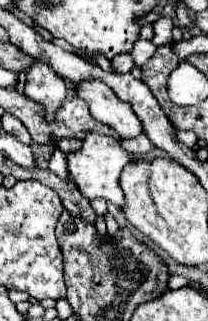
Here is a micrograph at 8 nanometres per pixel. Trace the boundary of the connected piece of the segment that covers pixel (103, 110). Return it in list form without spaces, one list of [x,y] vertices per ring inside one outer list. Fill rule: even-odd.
[[[82,79],[78,83],[70,83],[70,89],[88,103],[94,119],[110,125],[122,139],[132,139],[142,133],[142,123],[138,123],[130,103],[118,99],[118,95],[100,79]]]

